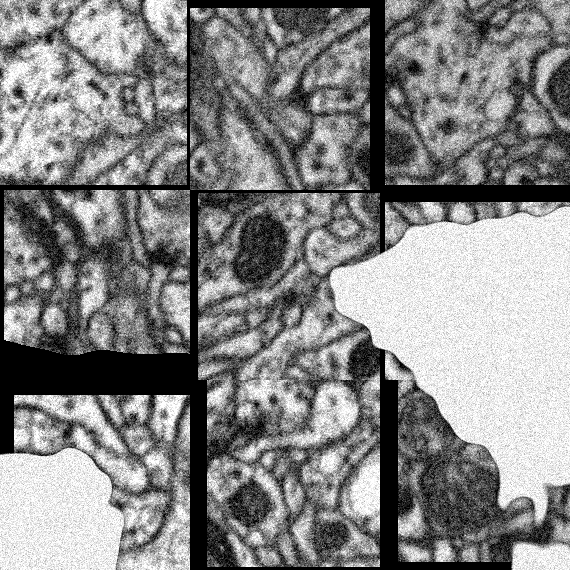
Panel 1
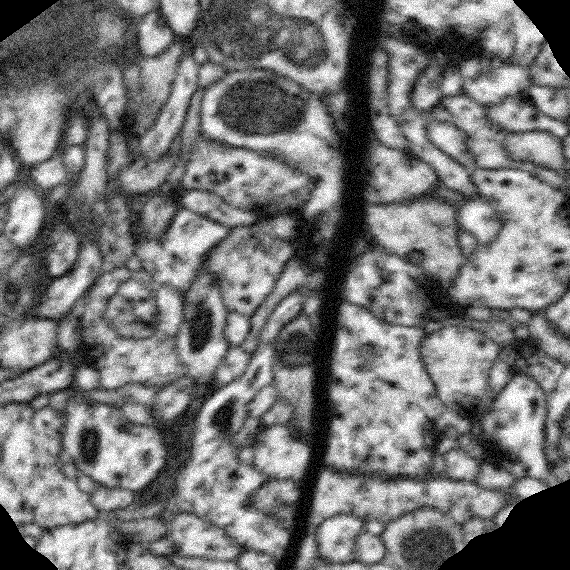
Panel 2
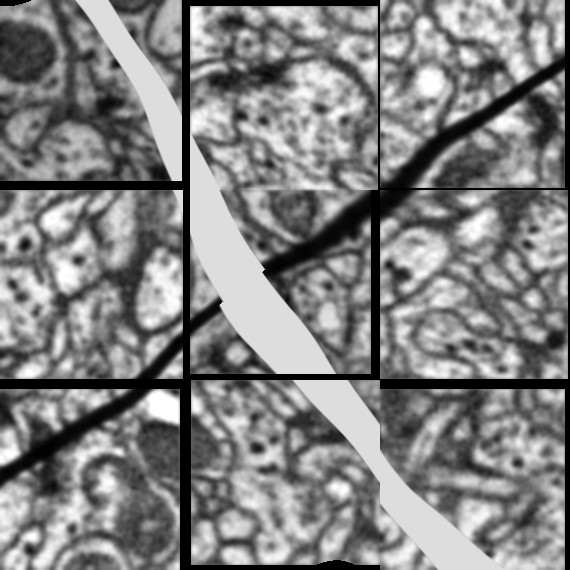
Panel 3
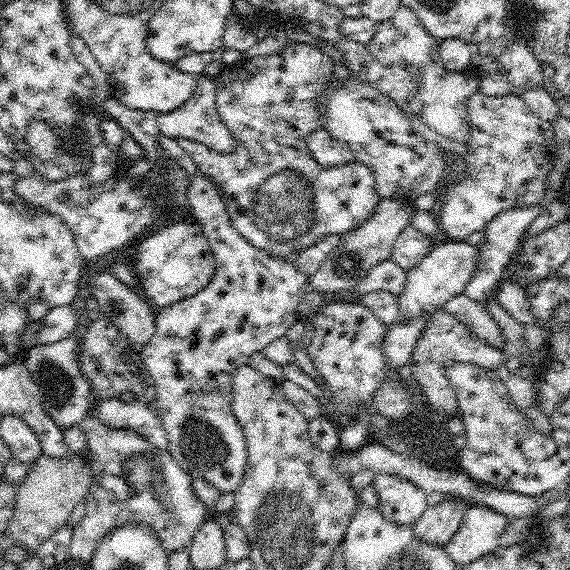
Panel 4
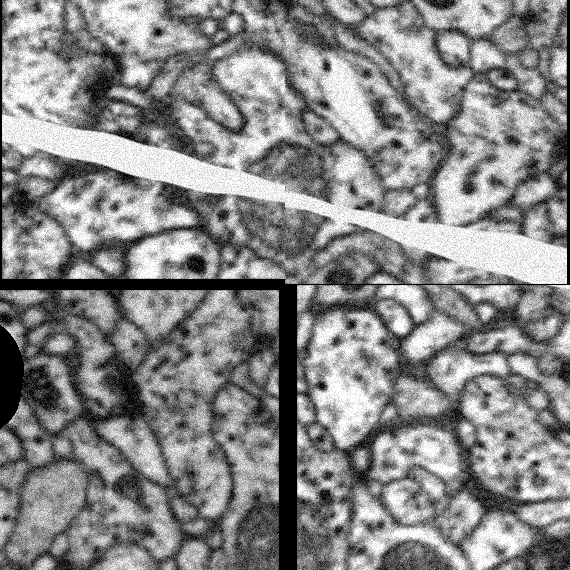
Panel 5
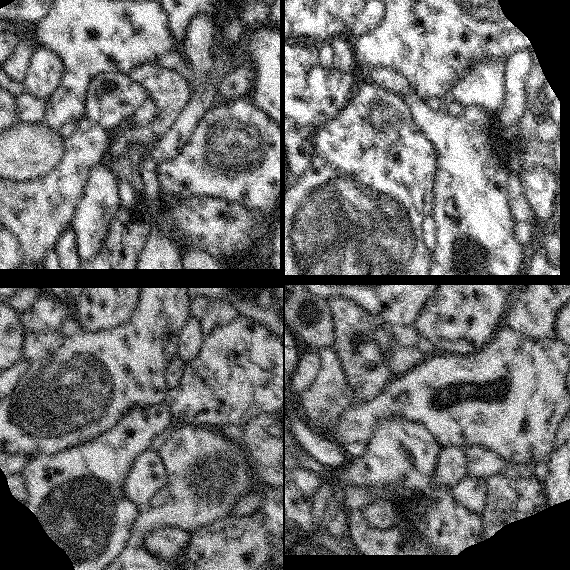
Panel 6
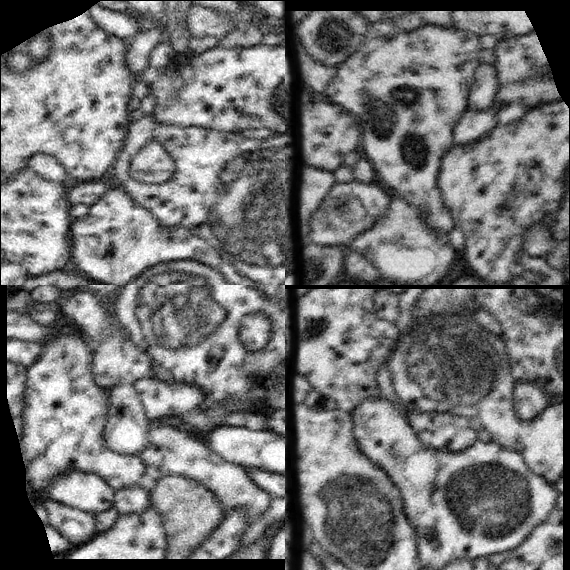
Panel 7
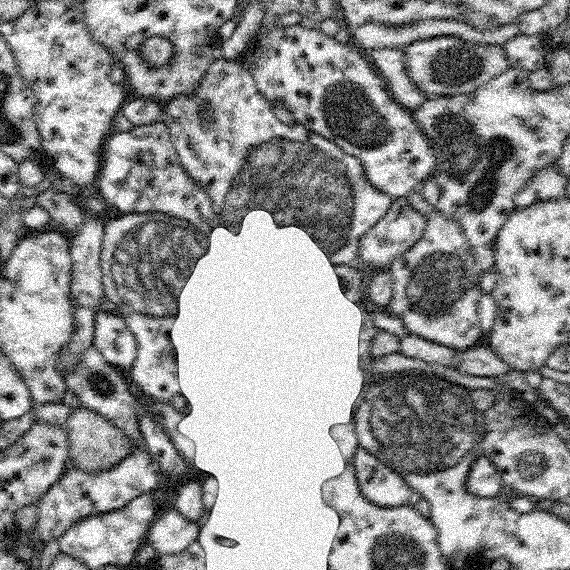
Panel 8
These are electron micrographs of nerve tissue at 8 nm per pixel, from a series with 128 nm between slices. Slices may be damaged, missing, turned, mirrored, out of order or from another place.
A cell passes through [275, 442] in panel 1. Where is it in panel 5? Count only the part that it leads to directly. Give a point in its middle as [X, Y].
[168, 273]

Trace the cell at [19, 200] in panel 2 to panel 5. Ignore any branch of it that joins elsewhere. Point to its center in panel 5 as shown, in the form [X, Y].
[502, 537]

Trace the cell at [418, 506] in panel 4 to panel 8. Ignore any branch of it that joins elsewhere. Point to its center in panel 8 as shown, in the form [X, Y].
[381, 485]

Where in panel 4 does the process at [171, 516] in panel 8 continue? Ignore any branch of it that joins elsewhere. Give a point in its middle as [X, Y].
[130, 565]

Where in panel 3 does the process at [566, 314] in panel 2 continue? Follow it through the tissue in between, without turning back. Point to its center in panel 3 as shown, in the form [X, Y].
[25, 127]

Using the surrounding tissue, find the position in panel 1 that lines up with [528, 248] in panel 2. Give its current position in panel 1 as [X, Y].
[458, 92]

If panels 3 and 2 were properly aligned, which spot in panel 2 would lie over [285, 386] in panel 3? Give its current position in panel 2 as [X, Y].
[215, 226]

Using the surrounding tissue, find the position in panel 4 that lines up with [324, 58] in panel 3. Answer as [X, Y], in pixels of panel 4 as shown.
[297, 40]

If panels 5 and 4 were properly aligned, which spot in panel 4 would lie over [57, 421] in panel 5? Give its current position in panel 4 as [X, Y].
[67, 401]

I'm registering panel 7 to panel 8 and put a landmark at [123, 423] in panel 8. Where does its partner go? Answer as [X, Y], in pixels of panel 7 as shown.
[207, 465]

